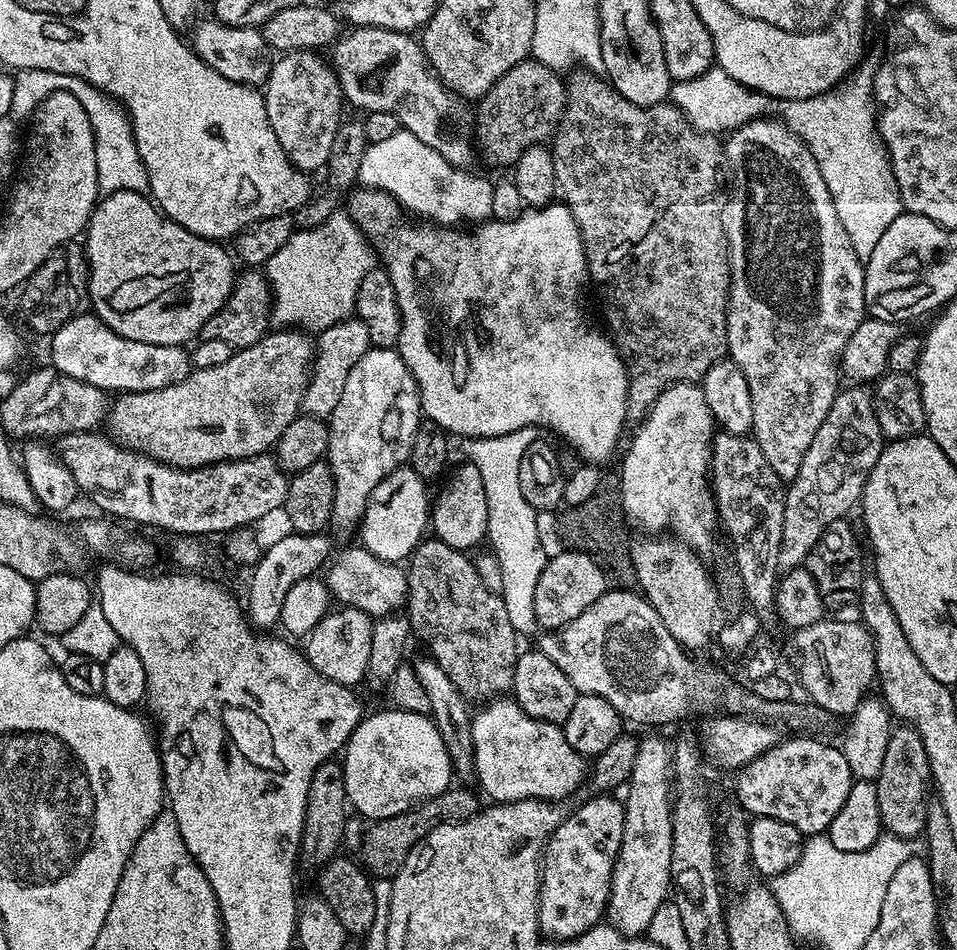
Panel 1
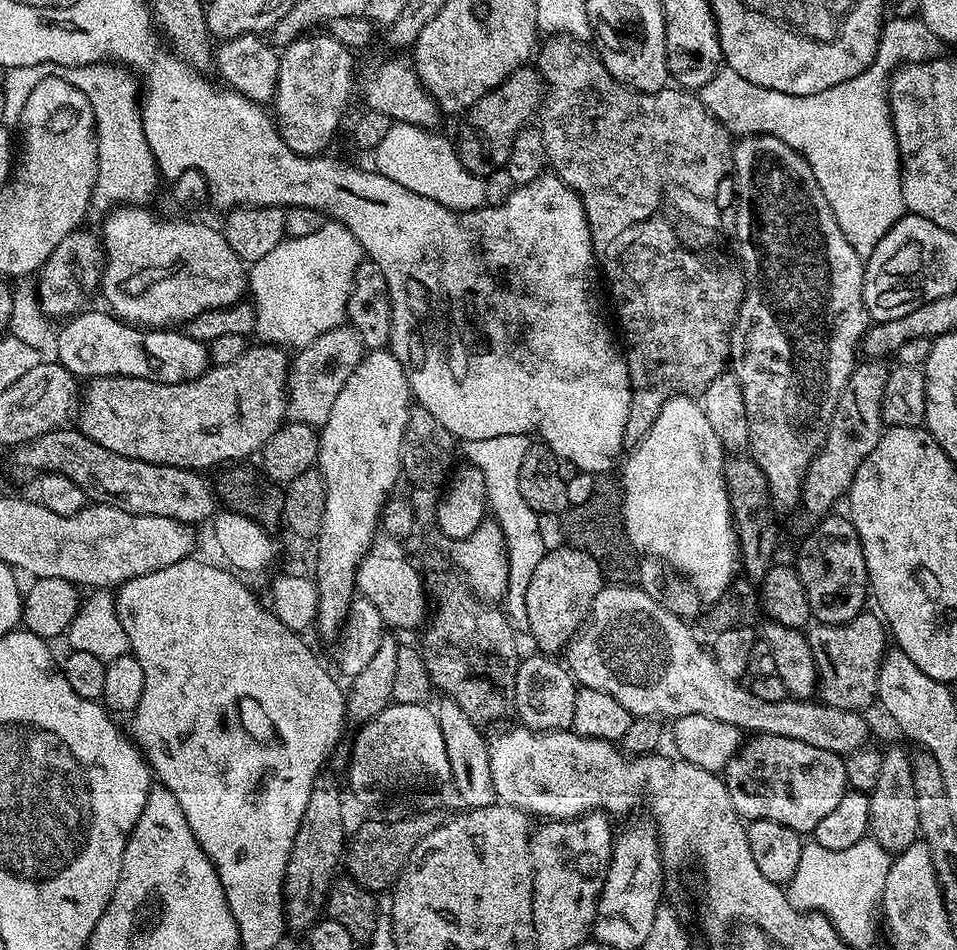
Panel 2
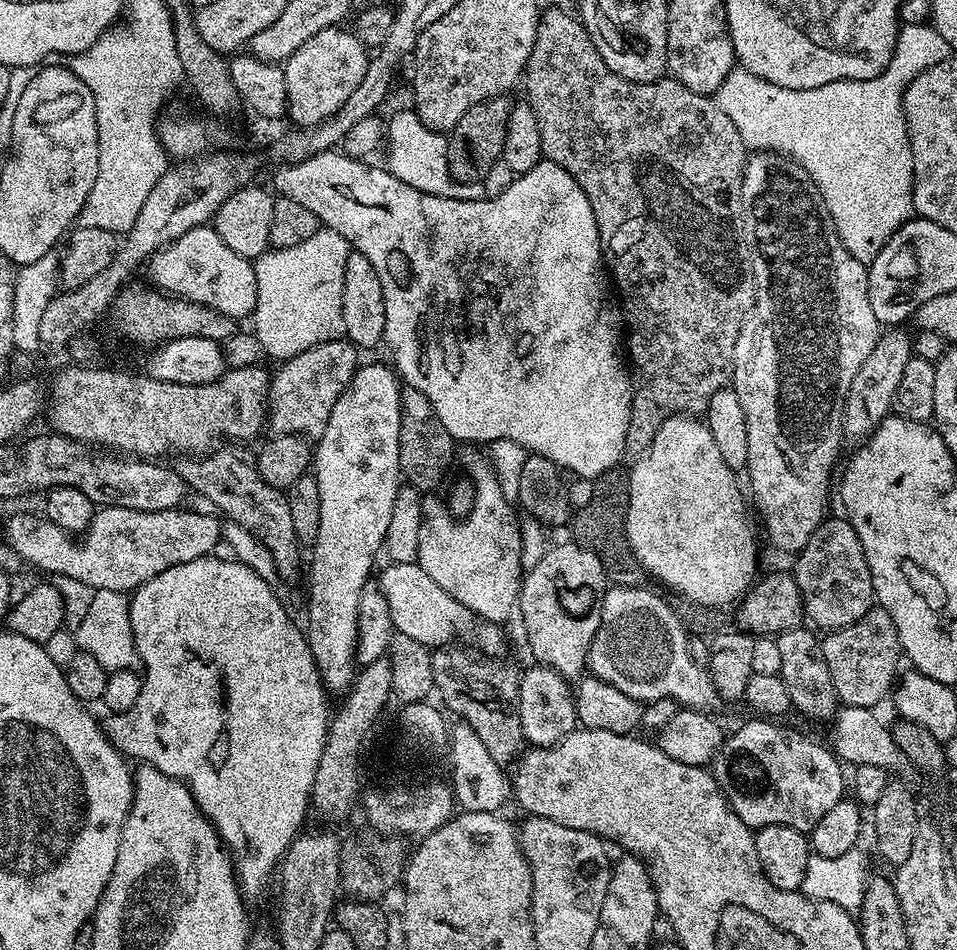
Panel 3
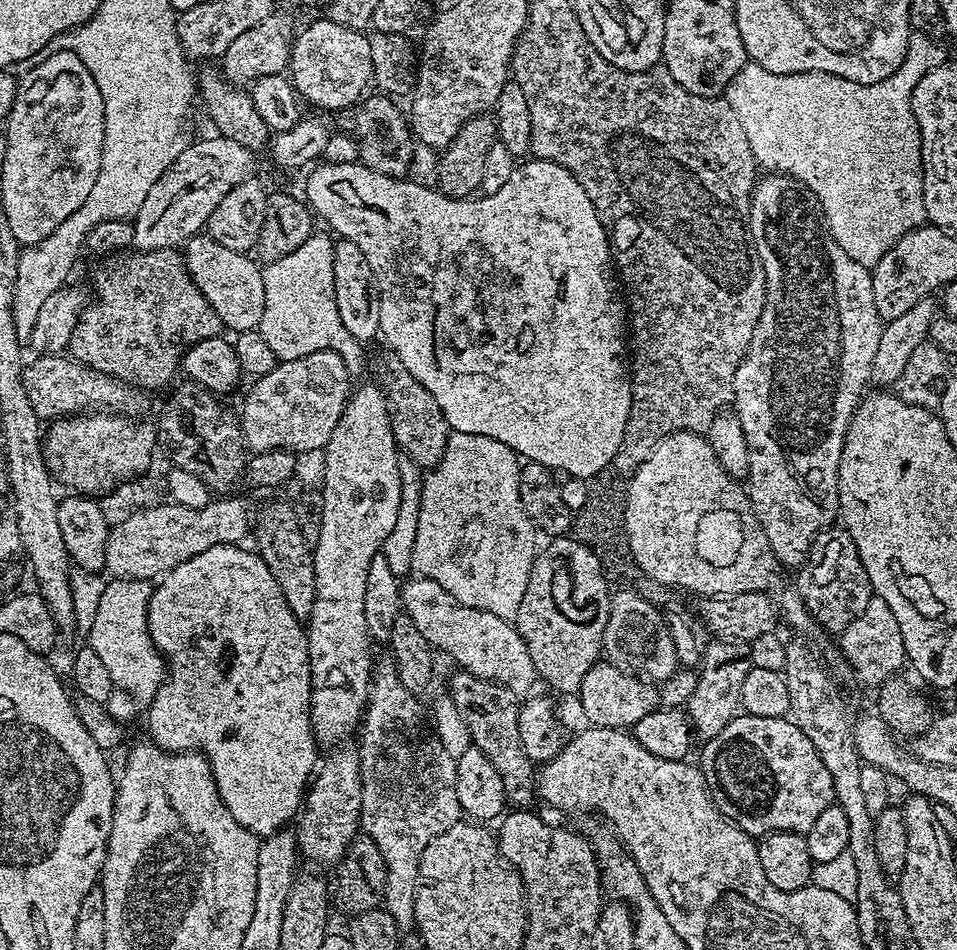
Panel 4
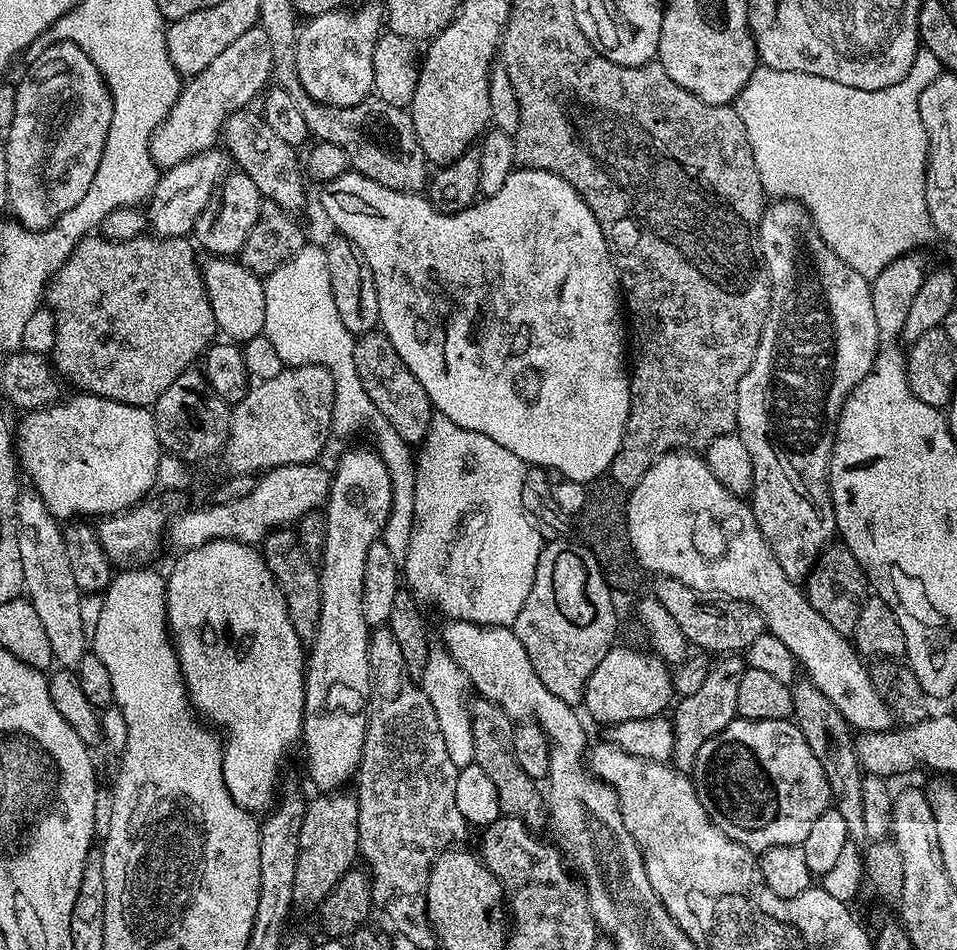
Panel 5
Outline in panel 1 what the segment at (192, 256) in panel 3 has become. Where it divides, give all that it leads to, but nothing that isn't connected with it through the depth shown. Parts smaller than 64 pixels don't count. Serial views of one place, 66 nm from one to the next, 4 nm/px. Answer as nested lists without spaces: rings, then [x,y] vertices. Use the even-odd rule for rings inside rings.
[[[107,193],[88,220],[82,247],[88,257],[91,311],[103,324],[110,326],[110,330],[122,334],[122,338],[160,346],[187,345],[187,340],[191,336],[199,337],[209,318],[232,299],[238,268],[229,249],[227,252],[223,243],[190,234],[190,230],[178,226],[159,211],[145,193]]]

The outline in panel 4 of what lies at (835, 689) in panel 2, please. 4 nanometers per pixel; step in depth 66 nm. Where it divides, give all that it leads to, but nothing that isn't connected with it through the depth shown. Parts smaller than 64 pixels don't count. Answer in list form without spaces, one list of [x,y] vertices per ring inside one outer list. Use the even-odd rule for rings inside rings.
[[[872,595],[870,602],[866,602],[866,610],[862,610],[862,614],[854,618],[854,622],[850,622],[844,632],[839,633],[838,640],[845,662],[864,684],[879,686],[895,677],[900,672],[900,667],[905,667],[906,657],[898,618],[894,618],[894,610],[890,610],[890,606],[886,606],[880,596]]]

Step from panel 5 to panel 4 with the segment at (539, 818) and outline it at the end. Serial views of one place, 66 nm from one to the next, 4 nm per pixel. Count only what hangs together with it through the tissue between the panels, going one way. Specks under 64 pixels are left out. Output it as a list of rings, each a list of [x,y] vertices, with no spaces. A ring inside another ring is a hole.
[[[460,676],[453,678],[450,695],[454,706],[458,708],[458,714],[462,714],[462,722],[466,722],[472,747],[482,750],[482,754],[486,754],[490,760],[490,766],[494,766],[498,772],[505,801],[516,810],[531,809],[532,799],[535,801],[538,796],[538,776],[532,761],[525,758],[522,740],[518,738],[520,710],[517,701],[507,689],[489,680]]]

